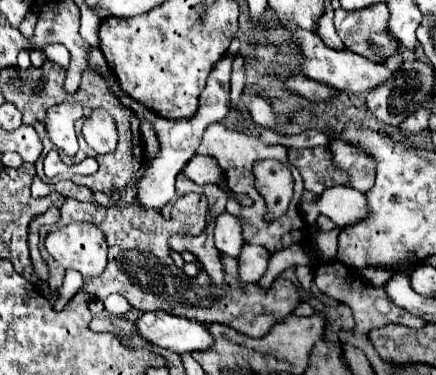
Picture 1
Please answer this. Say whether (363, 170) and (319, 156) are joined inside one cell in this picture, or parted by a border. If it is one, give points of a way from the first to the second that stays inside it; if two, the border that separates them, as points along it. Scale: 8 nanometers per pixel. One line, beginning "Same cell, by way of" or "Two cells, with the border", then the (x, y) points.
Two cells, with the border (329, 145), (332, 153), (333, 163), (336, 164), (338, 168), (341, 168), (343, 171), (345, 171), (346, 176), (348, 177), (348, 184)

